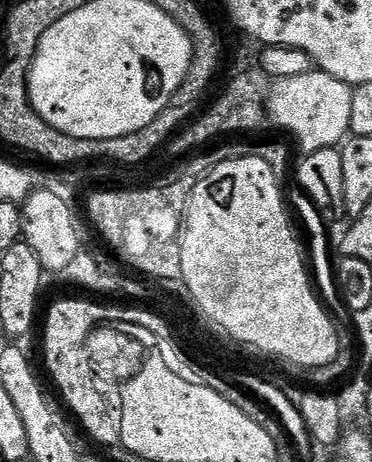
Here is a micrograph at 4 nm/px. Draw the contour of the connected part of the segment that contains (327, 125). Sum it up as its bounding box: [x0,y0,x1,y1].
[266,68,353,154]

